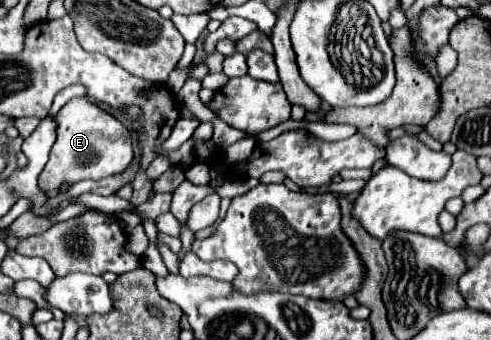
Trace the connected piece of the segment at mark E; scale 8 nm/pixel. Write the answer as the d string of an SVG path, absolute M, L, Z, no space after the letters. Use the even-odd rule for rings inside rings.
M87 97L71 99L57 113L55 123L57 123L57 139L51 147L47 165L39 175L39 187L43 191L59 191L61 185L73 185L83 179L97 181L103 177L111 177L125 171L133 161L131 131L111 113L91 103Z

